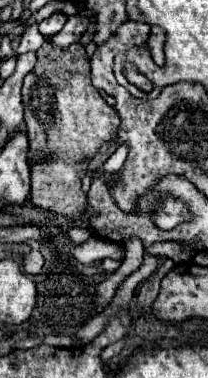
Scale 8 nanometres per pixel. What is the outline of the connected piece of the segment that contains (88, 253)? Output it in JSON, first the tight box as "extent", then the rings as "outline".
{"extent":[72,235,124,263],"outline":[[[92,235],[88,241],[84,241],[80,245],[74,245],[72,255],[80,263],[94,263],[94,261],[102,261],[106,257],[122,261],[124,259],[124,247],[116,245],[108,239],[102,239],[98,235]]]}

